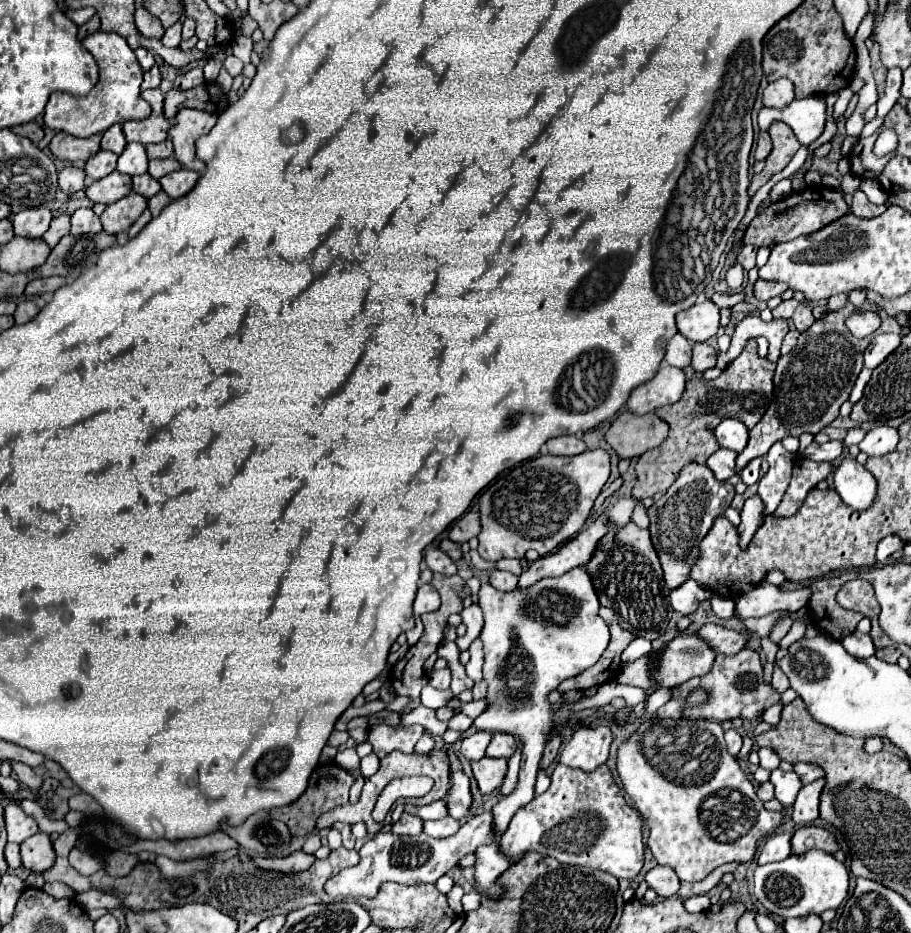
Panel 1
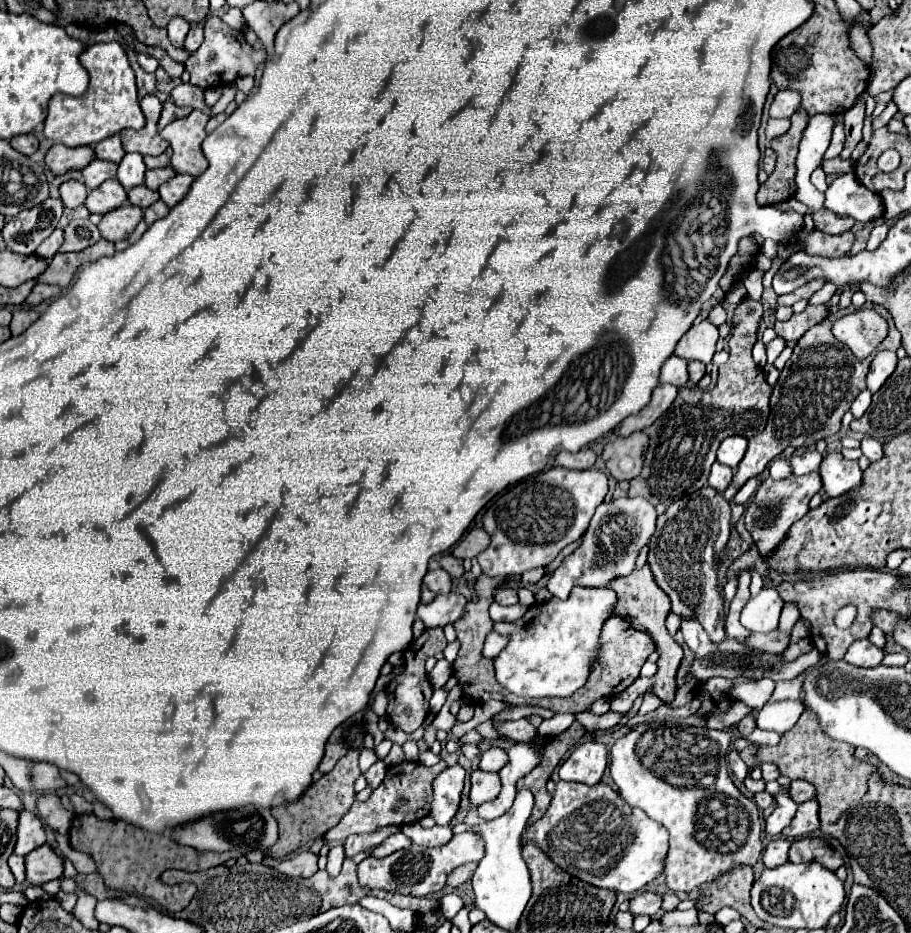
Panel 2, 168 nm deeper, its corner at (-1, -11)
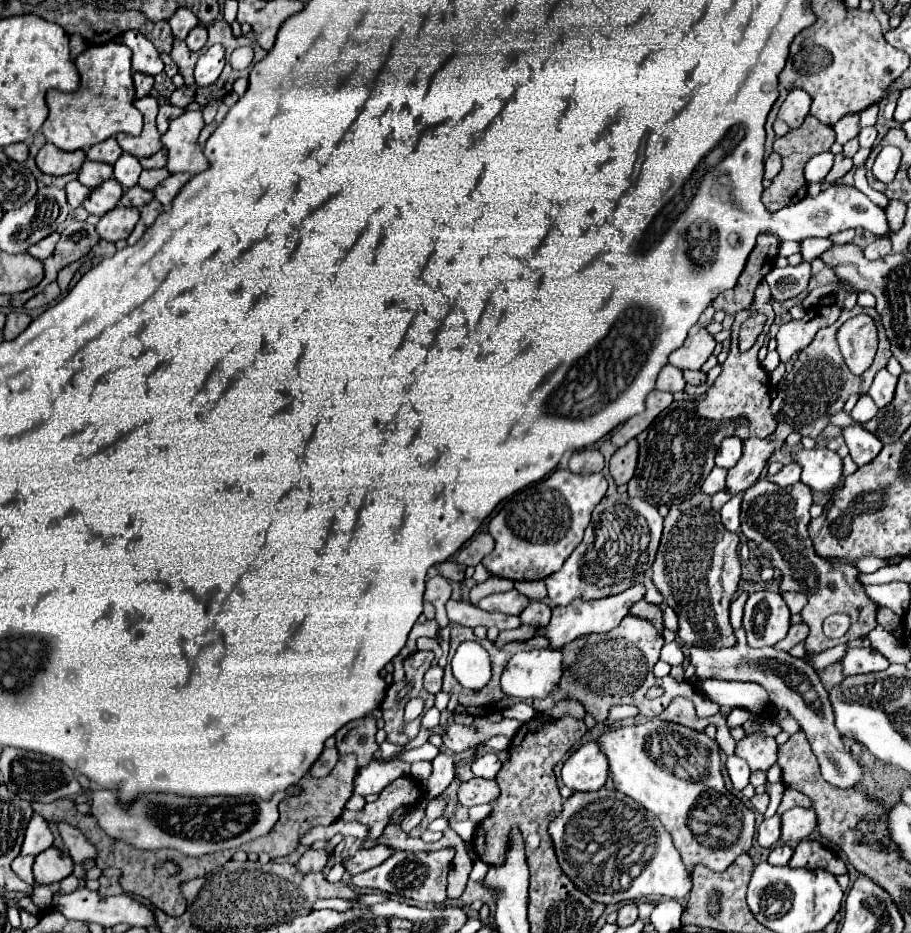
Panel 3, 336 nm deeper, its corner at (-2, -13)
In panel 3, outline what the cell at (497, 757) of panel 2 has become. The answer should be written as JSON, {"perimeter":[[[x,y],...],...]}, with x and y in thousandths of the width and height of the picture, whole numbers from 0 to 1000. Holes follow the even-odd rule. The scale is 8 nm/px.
{"perimeter":[[[533,806],[518,817],[518,827],[520,832],[527,832],[527,834],[544,834],[549,823],[551,823],[551,817],[542,806]]]}

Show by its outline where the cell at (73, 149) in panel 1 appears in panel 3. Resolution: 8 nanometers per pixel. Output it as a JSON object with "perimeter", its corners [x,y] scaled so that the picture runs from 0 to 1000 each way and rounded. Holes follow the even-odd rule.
{"perimeter":[[[48,154],[44,163],[40,165],[40,178],[44,180],[44,184],[55,189],[70,189],[70,186],[83,184],[88,182],[92,171],[94,171],[92,161],[68,163],[66,159],[59,159],[57,154]]]}

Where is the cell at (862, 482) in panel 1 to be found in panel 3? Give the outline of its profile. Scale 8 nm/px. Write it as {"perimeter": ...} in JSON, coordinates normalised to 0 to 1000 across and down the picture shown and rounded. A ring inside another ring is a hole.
{"perimeter":[[[891,480],[869,484],[869,493],[880,502],[880,517],[889,525],[905,527],[920,521],[924,512],[924,491],[909,480]]]}

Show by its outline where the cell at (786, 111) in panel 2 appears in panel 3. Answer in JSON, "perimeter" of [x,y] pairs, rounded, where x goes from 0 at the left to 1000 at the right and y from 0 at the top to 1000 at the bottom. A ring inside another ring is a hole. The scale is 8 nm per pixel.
{"perimeter":[[[867,96],[865,105],[856,114],[854,126],[858,126],[867,137],[876,137],[876,135],[880,135],[885,122],[889,118],[889,109],[891,109],[891,105],[885,99]]]}

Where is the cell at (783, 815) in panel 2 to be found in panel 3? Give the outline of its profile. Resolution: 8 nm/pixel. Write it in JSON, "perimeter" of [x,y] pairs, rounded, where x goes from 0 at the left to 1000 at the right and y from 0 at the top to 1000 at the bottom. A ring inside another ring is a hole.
{"perimeter":[[[847,875],[832,885],[830,900],[836,909],[850,909],[856,902],[856,875]]]}

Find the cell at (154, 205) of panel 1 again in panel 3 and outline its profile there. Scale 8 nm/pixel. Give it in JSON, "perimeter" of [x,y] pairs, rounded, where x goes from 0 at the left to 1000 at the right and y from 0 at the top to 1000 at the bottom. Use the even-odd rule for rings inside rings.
{"perimeter":[[[169,212],[167,217],[162,217],[162,219],[154,225],[154,234],[156,234],[156,238],[158,238],[160,242],[165,242],[165,240],[171,236],[171,232],[173,232],[173,229],[178,229],[178,225],[180,225],[180,223],[178,223],[178,219]]]}

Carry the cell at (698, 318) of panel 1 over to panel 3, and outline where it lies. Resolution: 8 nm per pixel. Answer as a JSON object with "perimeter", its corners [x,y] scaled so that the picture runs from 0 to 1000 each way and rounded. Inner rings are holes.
{"perimeter":[[[775,352],[762,354],[753,367],[735,379],[735,390],[746,397],[768,397],[771,390],[779,384],[786,367],[775,356]]]}

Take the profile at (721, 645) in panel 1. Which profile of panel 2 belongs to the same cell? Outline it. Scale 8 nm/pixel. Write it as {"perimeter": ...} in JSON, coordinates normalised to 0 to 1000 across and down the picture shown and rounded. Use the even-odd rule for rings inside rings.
{"perimeter":[[[849,675],[844,680],[824,680],[816,688],[822,690],[822,695],[829,695],[831,699],[842,699],[842,701],[857,701],[866,692],[866,680]]]}

